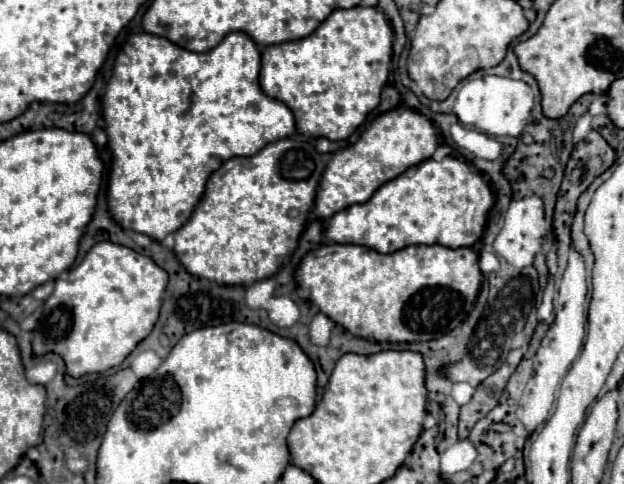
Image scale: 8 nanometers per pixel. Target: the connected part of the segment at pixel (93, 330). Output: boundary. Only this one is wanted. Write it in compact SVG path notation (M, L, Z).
M101 241L93 245L77 267L57 277L53 293L45 299L39 325L37 329L33 329L33 357L57 353L65 361L65 369L71 377L103 373L111 367L121 365L125 357L137 347L137 343L153 331L165 287L167 273L157 267L149 257L139 255L129 247L115 245L111 241Z

